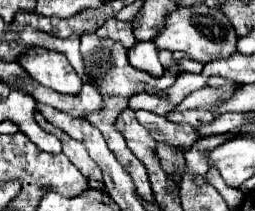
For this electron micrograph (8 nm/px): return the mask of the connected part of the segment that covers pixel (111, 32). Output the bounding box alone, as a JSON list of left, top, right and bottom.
[96,17,136,49]

